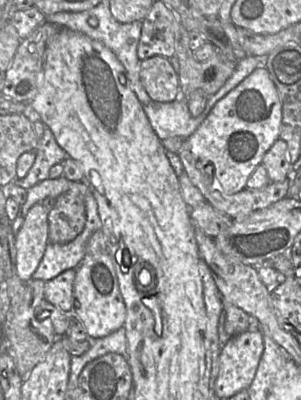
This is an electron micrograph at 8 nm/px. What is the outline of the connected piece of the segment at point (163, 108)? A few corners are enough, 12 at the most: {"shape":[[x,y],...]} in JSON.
{"shape":[[184,99],[144,105],[160,138],[189,138],[207,115]]}

